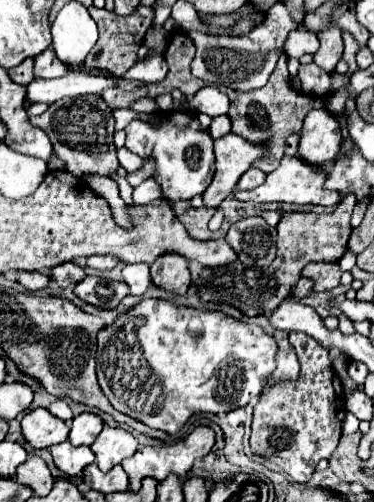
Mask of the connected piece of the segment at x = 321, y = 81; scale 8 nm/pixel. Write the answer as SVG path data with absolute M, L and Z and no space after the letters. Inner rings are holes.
M316 63L300 65L298 77L302 81L304 93L308 95L314 93L316 97L324 97L330 93L330 75L324 69L320 69Z

